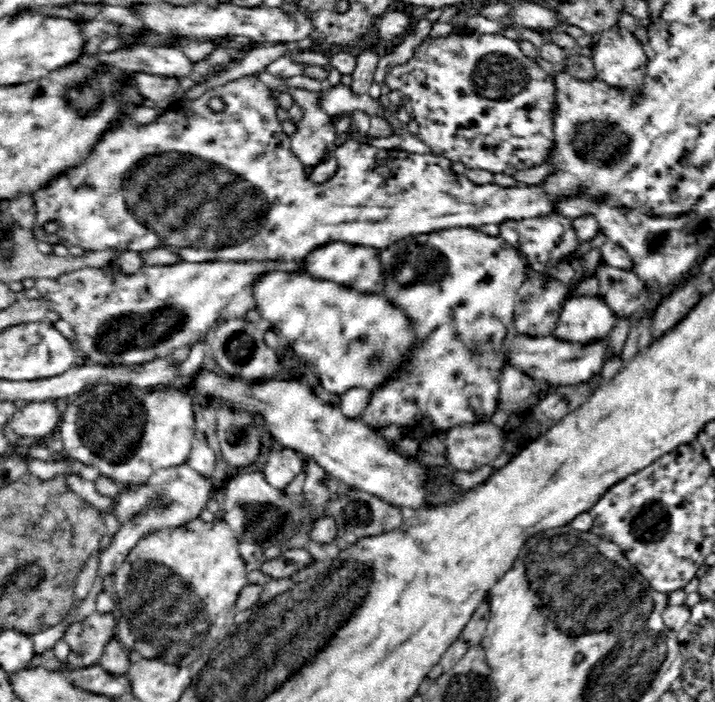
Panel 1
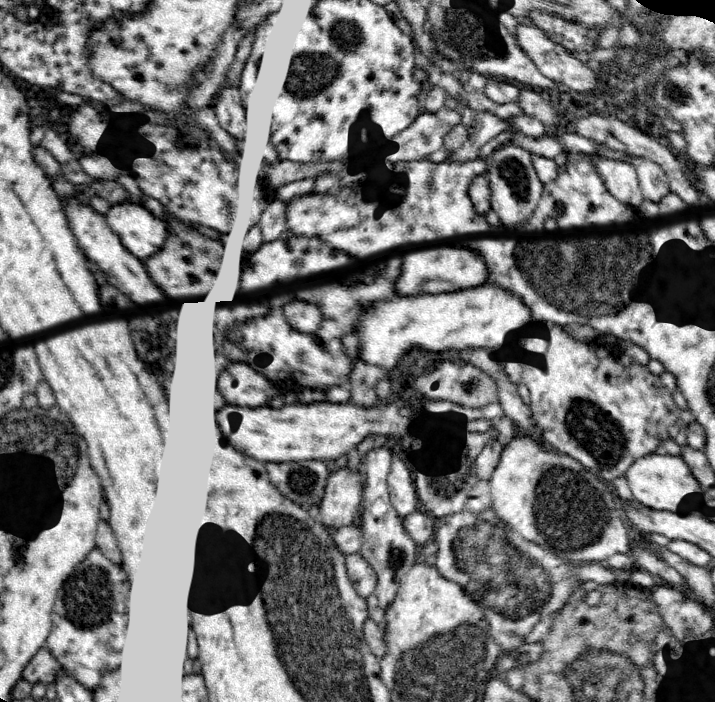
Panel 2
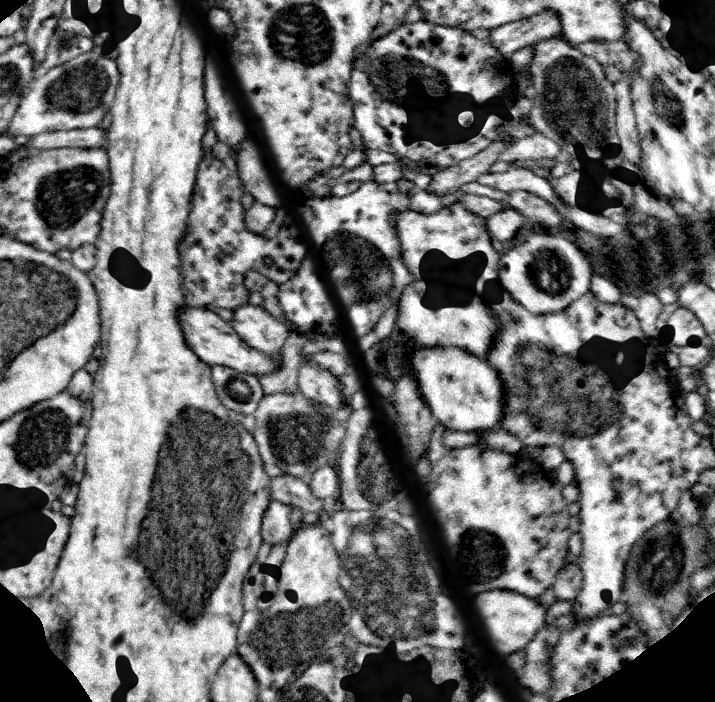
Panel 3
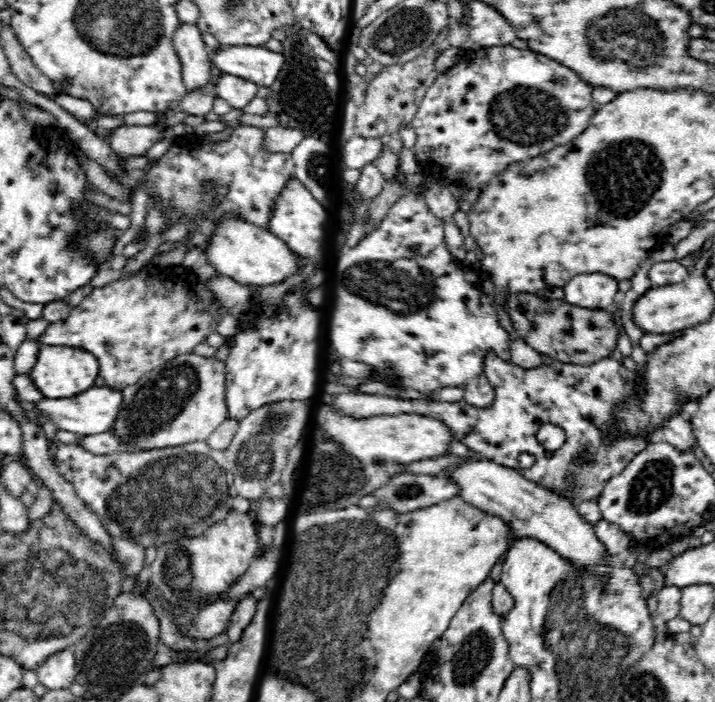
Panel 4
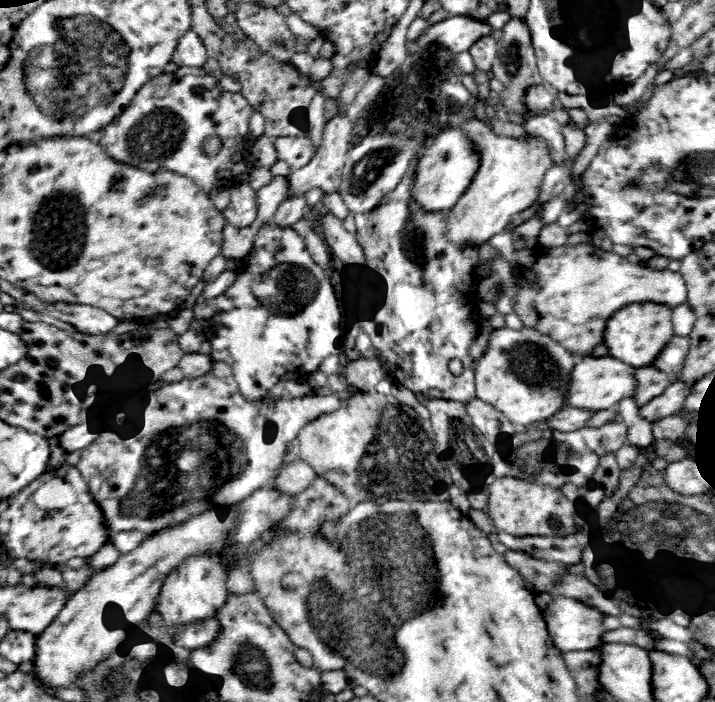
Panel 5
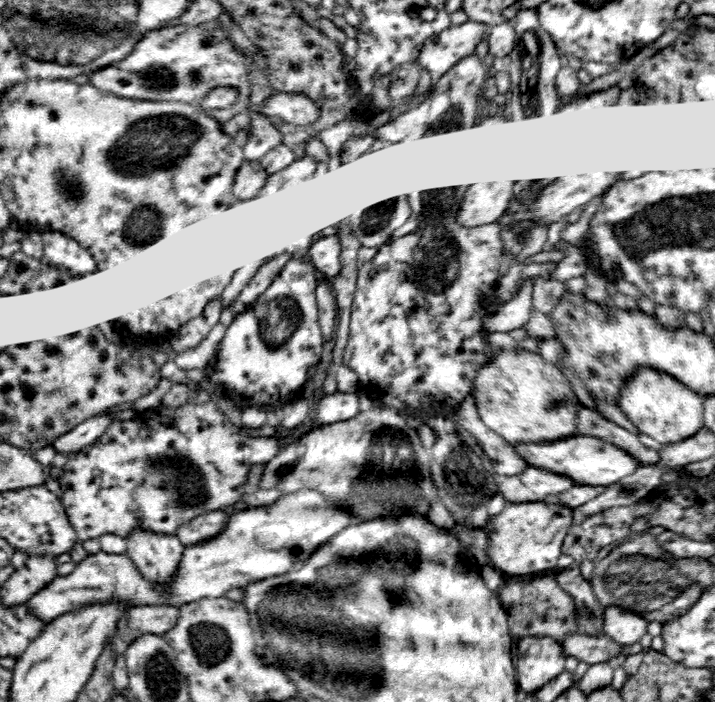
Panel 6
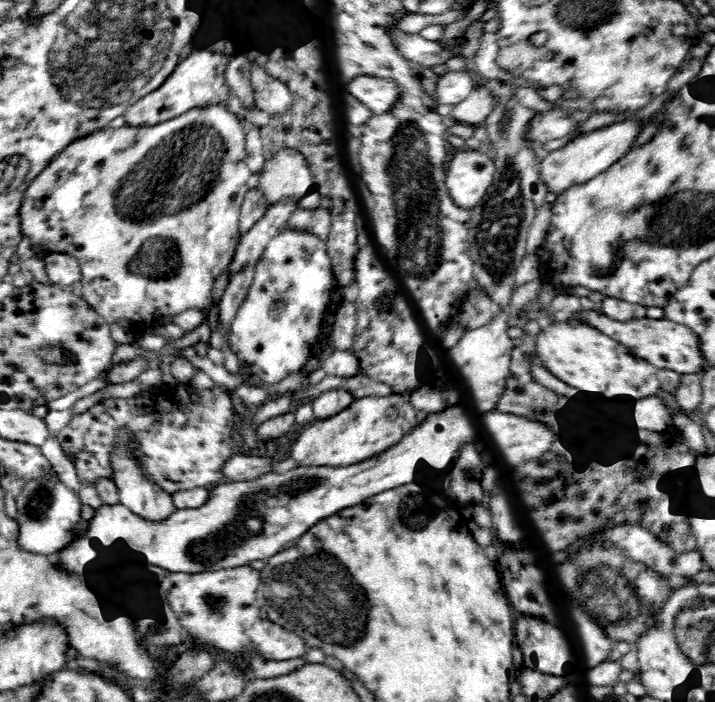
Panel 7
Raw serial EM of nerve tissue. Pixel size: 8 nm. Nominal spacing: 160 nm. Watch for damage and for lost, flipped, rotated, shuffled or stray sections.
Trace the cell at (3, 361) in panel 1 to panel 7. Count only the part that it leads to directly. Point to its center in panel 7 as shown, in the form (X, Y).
(579, 354)

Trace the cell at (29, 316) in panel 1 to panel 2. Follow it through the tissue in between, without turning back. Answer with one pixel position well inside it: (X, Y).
(705, 476)

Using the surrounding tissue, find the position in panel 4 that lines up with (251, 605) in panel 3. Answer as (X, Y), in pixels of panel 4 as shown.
(236, 635)

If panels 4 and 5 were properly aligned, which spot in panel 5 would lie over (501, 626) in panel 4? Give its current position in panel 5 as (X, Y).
(226, 666)

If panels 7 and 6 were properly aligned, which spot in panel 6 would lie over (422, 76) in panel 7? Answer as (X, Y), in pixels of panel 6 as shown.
(465, 30)

